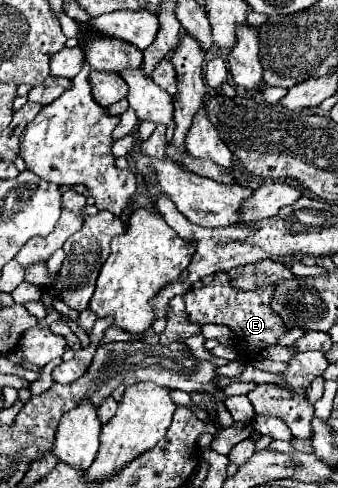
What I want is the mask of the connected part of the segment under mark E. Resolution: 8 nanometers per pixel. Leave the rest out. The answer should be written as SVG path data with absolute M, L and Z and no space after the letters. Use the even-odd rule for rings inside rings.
M215 272L213 282L195 290L189 290L185 300L185 314L187 320L193 324L223 324L229 326L235 334L235 350L243 360L249 360L255 356L255 352L273 346L279 342L279 338L289 332L289 326L285 320L273 312L271 300L275 296L275 286L265 286L257 290L237 290L231 286L231 280L227 272Z

